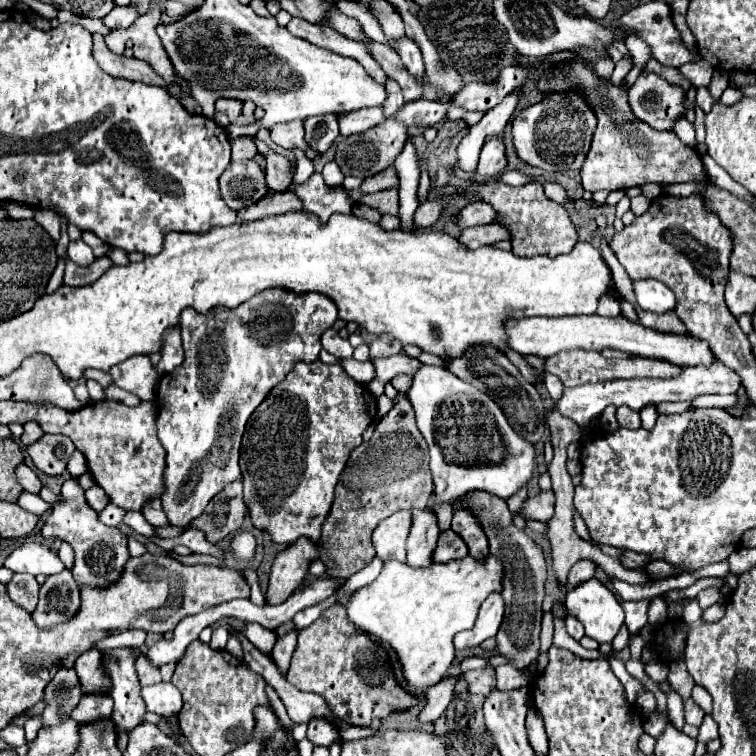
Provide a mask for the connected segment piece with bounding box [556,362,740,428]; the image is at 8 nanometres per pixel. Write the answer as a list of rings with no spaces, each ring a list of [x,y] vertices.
[[[716,362],[712,368],[682,368],[682,374],[672,380],[652,380],[652,378],[636,378],[636,380],[610,380],[598,384],[582,384],[576,388],[564,388],[562,398],[556,402],[556,410],[574,420],[580,428],[586,428],[590,420],[608,404],[614,406],[630,406],[632,410],[640,410],[646,404],[660,404],[660,402],[676,402],[676,400],[692,400],[700,394],[732,394],[740,386],[740,376],[726,368],[724,364]]]

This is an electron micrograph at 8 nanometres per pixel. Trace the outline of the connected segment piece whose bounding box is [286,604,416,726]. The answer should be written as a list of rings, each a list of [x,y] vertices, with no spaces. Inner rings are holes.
[[[342,604],[330,606],[316,622],[298,632],[298,646],[292,654],[286,680],[302,692],[320,694],[332,716],[352,726],[370,726],[390,712],[416,704],[416,698],[396,684],[386,648],[370,640],[358,628],[352,628],[344,616]]]

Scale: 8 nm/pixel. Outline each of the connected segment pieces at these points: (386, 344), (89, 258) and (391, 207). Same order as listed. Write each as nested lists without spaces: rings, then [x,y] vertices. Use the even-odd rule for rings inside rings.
[[[378,336],[370,344],[370,360],[386,358],[400,352],[402,352],[402,344],[398,340],[392,340],[392,336]]]
[[[72,240],[68,244],[68,256],[72,262],[76,262],[78,266],[88,266],[94,262],[94,254],[92,248],[88,244],[84,244],[82,240]]]
[[[390,188],[390,190],[382,190],[376,194],[362,194],[360,196],[360,204],[366,204],[374,210],[378,210],[380,214],[392,214],[398,216],[398,188]]]

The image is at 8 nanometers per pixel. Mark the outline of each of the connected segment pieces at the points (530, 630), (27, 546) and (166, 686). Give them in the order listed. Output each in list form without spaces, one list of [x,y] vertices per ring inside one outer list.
[[[472,490],[458,500],[452,502],[454,510],[468,510],[478,524],[482,526],[488,544],[490,556],[502,560],[504,578],[502,578],[502,596],[506,602],[506,614],[502,626],[496,634],[496,650],[500,656],[508,658],[510,664],[518,670],[528,670],[538,654],[536,654],[536,634],[540,634],[540,620],[542,620],[542,598],[544,598],[544,582],[546,582],[546,562],[542,548],[530,540],[524,530],[518,530],[512,522],[512,512],[506,506],[506,500],[492,496],[482,490]]]
[[[24,542],[22,546],[14,548],[6,556],[4,566],[12,572],[28,572],[32,576],[52,576],[64,570],[62,560],[50,548],[38,542]]]
[[[170,682],[144,686],[142,696],[144,696],[148,712],[156,712],[156,714],[160,714],[164,718],[180,712],[180,708],[182,708],[180,690]]]

